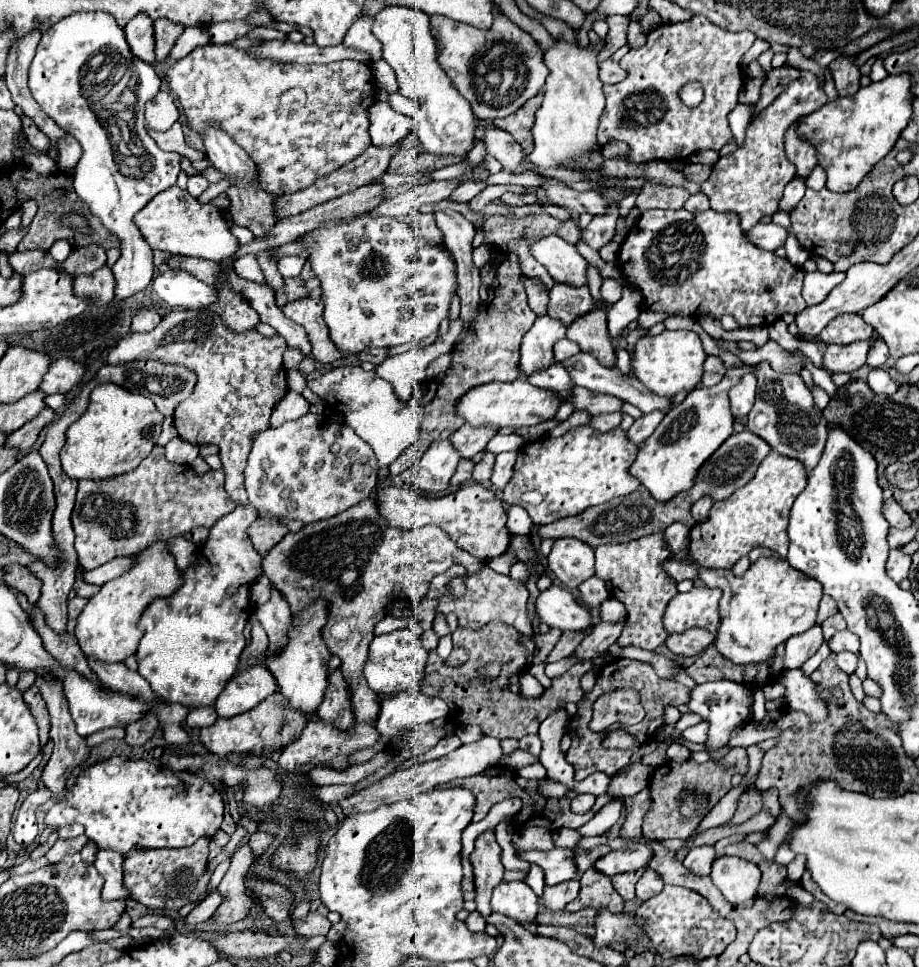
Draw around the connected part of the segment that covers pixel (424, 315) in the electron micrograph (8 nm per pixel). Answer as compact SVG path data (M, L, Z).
M363 212L363 214L357 214L357 216L351 216L347 220L329 220L329 222L323 222L319 228L313 228L309 232L305 232L301 236L301 242L305 246L305 252L307 252L307 260L311 262L311 270L315 274L315 278L319 278L321 282L321 298L323 298L323 304L325 304L325 312L323 312L323 318L325 318L325 324L329 326L329 334L331 334L331 340L337 344L339 350L343 352L361 352L365 348L393 348L393 346L399 346L399 344L409 344L409 342L419 342L423 338L429 338L431 334L435 334L439 330L439 324L449 316L449 308L451 308L451 302L453 302L453 296L457 294L457 266L453 262L453 258L449 256L449 250L441 244L429 244L425 238L421 238L413 226L409 222L401 222L393 216L373 216L371 212Z

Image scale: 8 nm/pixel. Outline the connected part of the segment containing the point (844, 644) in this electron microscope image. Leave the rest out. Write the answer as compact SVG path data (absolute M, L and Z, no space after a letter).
M843 630L843 632L837 632L831 640L829 640L829 646L833 652L841 652L841 650L849 650L849 652L855 652L859 650L859 638L849 632L849 630Z

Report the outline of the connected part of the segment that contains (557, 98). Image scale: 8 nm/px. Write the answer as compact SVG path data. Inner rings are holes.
M557 40L557 44L543 56L551 74L547 76L545 98L531 128L535 150L529 154L529 160L541 170L563 166L569 170L585 168L593 154L601 150L597 128L605 110L605 96L595 56L593 50L581 50L575 42L565 40Z

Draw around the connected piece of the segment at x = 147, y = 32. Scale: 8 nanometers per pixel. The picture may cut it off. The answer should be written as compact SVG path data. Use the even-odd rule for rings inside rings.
M139 12L129 24L125 26L125 36L129 38L129 46L133 46L133 54L145 62L155 60L155 34L153 34L153 20L149 14Z

